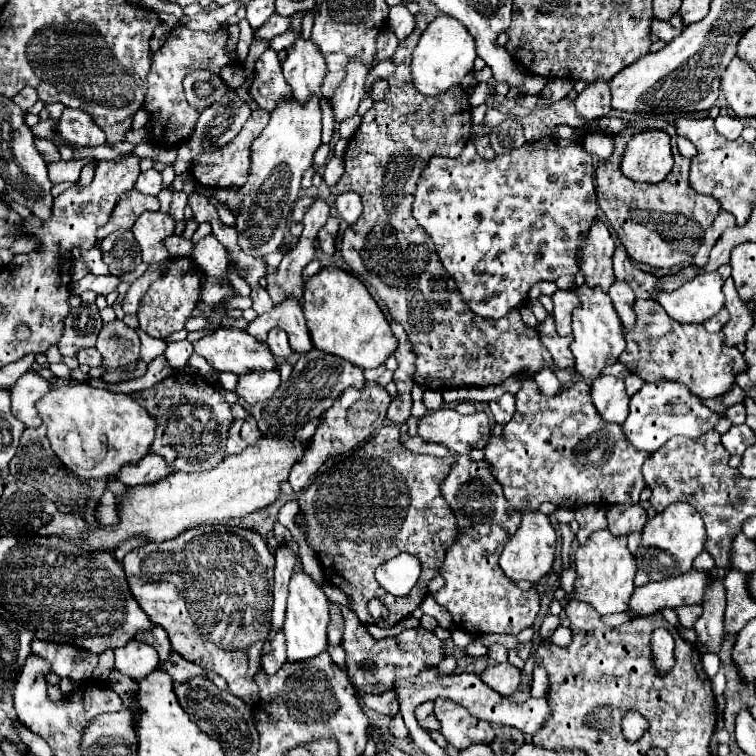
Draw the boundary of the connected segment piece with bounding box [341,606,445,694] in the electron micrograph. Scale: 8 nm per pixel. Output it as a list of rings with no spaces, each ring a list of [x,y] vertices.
[[[341,606],[341,614],[343,614],[343,620],[345,620],[341,646],[347,652],[349,674],[353,678],[355,688],[361,688],[369,694],[383,694],[387,690],[393,690],[395,678],[415,676],[427,664],[439,664],[445,658],[443,648],[441,648],[443,642],[431,630],[409,628],[409,630],[403,630],[397,638],[375,640],[347,606]]]

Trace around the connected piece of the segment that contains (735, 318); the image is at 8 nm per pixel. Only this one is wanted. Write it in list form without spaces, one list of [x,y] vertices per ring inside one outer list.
[[[727,278],[723,284],[725,294],[725,308],[729,310],[729,322],[723,326],[723,344],[725,346],[739,346],[745,342],[747,330],[753,324],[751,308],[747,302],[743,302],[733,286],[733,280]]]

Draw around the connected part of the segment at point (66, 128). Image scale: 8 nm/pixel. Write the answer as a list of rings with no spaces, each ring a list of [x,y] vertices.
[[[65,108],[59,118],[57,132],[63,138],[63,142],[67,142],[67,146],[73,148],[105,144],[103,130],[99,130],[99,126],[95,126],[95,122],[91,122],[91,116],[83,110]]]

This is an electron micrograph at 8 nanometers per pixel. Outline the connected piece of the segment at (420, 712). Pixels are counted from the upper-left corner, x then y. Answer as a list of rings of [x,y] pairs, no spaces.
[[[427,700],[427,702],[419,704],[415,708],[415,718],[417,718],[417,722],[423,728],[427,728],[427,730],[439,730],[439,722],[437,722],[437,718],[433,714],[433,700]]]

